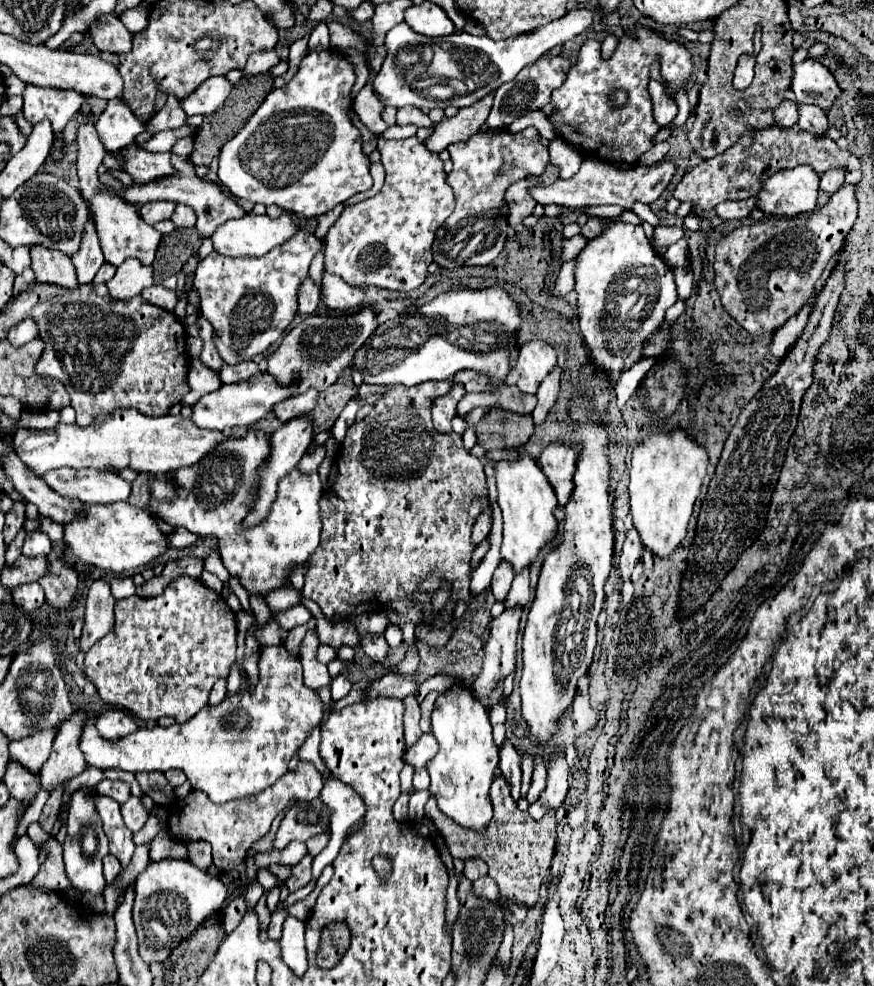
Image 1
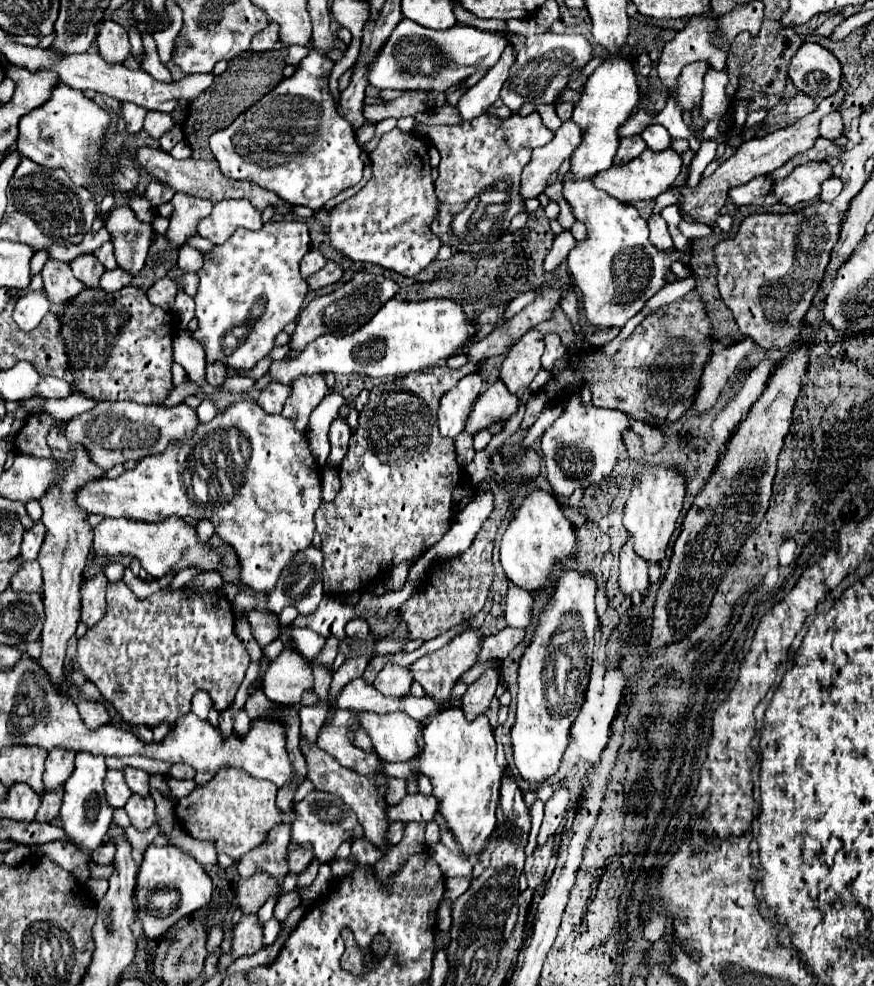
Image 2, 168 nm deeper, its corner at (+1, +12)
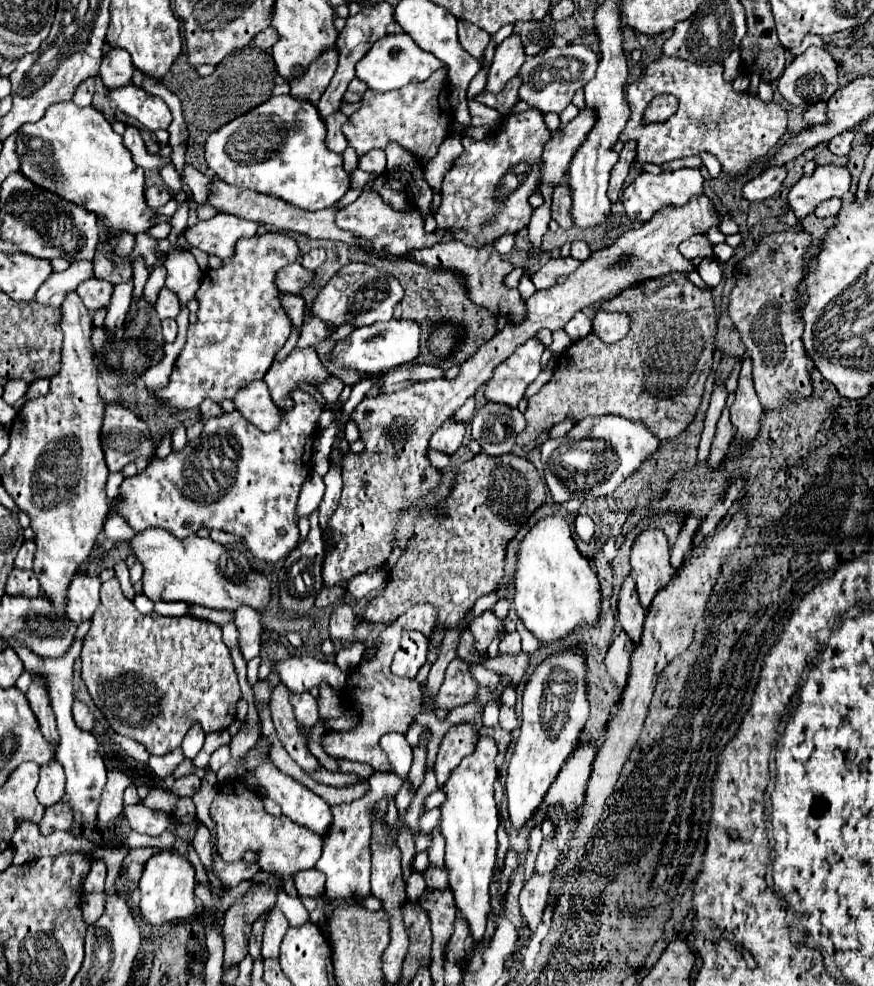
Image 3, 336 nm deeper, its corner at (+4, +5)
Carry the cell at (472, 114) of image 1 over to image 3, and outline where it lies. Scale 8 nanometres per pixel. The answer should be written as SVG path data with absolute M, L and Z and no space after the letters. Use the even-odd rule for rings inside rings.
M518 34L508 36L502 44L496 46L494 60L492 60L490 74L488 74L486 90L488 92L500 92L504 88L504 84L514 74L518 74L518 70L524 64L524 60L526 60L526 54L522 50L522 42L520 42Z

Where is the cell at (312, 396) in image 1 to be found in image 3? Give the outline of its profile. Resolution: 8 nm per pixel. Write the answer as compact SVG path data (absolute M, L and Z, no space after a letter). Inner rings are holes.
M262 380L250 382L250 386L242 386L242 390L238 390L238 394L234 396L234 406L248 422L258 426L262 432L274 430L274 426L282 418L282 412L272 402L268 386Z

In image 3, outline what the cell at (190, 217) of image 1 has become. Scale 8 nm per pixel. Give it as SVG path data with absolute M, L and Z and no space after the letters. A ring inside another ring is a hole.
M158 266L158 268L150 274L150 278L148 278L146 286L144 286L142 298L144 298L148 304L154 306L154 302L156 302L156 298L158 298L158 292L164 288L164 280L166 280L166 268L164 268L164 266Z

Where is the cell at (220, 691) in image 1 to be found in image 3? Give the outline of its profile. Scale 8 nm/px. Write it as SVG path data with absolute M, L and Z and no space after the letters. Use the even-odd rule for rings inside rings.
M192 726L190 730L188 730L188 734L184 736L184 742L182 742L182 750L184 750L184 756L186 758L190 758L190 760L194 760L196 758L196 754L202 750L202 746L204 746L204 732L202 732L202 728L198 728L198 726Z

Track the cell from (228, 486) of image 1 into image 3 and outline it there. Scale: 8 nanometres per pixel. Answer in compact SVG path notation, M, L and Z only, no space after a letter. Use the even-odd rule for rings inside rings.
M294 390L294 406L282 410L282 420L274 432L262 432L250 424L238 410L222 414L218 418L208 418L198 440L186 444L182 452L172 452L168 458L154 458L146 470L126 478L122 484L122 500L116 504L116 512L126 518L126 522L140 534L146 528L164 528L176 538L186 538L200 528L224 530L242 536L248 550L266 562L278 562L288 552L292 552L300 534L294 522L294 508L298 494L306 476L312 470L312 448L316 434L316 422L322 408L316 398L304 390Z

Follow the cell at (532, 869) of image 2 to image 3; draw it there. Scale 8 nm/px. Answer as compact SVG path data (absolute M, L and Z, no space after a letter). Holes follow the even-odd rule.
M534 874L530 882L524 886L524 894L520 894L520 912L530 928L530 936L536 932L538 924L542 922L544 910L550 900L550 886L552 886L552 874Z

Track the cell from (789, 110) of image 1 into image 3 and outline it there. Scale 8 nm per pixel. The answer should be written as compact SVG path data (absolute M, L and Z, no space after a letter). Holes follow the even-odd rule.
M818 102L818 104L814 104L814 106L808 106L808 110L806 110L806 114L804 114L806 124L814 126L814 124L826 122L826 106L828 106L826 102Z

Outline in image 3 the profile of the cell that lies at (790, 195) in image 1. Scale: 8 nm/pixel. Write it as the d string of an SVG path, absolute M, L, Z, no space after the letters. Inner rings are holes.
M818 166L814 176L802 176L802 180L792 186L788 200L796 218L806 218L816 210L816 206L830 198L842 198L852 186L852 176L844 166Z

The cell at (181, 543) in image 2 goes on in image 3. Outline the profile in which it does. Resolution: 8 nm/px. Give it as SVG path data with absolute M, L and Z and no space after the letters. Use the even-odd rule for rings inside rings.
M146 530L130 540L130 546L134 556L144 564L144 594L154 602L186 602L230 612L236 612L242 604L260 612L270 602L270 578L252 570L246 554L226 548L212 538L192 534L190 538L178 540L166 530Z

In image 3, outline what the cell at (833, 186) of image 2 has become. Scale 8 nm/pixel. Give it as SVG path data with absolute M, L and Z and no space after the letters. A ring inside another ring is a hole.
M832 198L832 200L826 200L822 202L818 208L816 208L816 216L818 218L828 218L828 216L836 216L840 210L840 200L838 198Z

